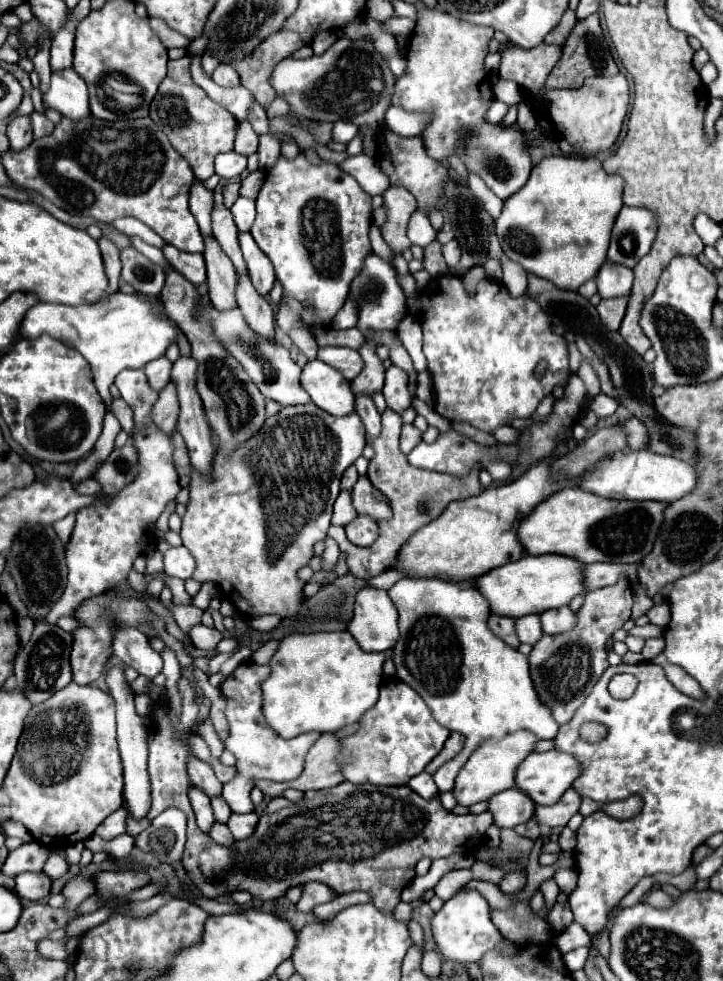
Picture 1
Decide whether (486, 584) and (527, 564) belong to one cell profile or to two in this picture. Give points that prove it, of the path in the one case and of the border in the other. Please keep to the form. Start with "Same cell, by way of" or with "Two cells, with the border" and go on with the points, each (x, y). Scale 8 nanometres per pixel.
Same cell, by way of (502, 590)

